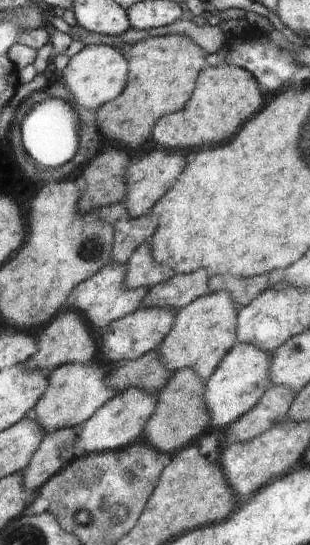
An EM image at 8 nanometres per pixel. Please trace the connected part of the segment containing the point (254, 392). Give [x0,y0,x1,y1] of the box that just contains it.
[205,343,272,426]

